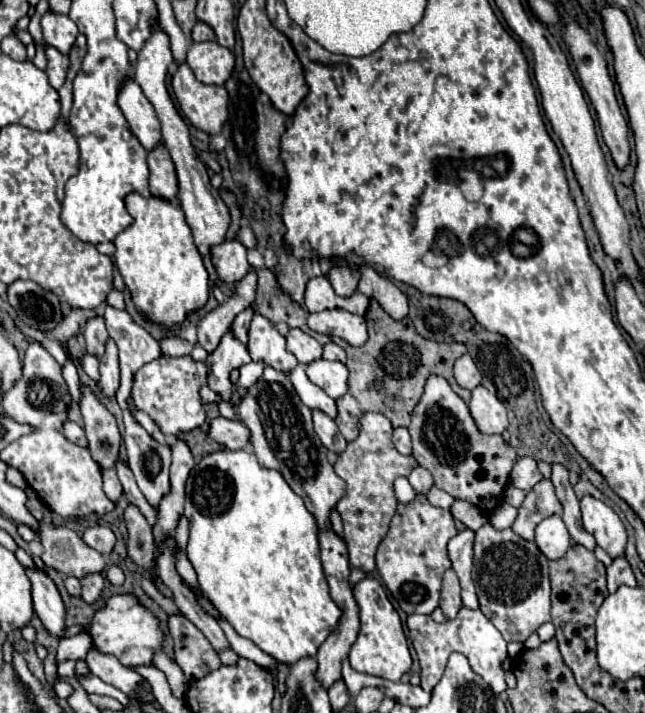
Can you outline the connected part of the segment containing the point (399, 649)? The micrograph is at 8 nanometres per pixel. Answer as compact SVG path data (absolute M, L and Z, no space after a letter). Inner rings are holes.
M367 576L359 584L355 584L353 594L361 610L361 630L359 630L355 644L351 646L349 662L357 672L367 672L367 674L397 682L411 668L411 654L409 654L409 646L403 634L399 614L391 606L379 580L375 580L373 576Z

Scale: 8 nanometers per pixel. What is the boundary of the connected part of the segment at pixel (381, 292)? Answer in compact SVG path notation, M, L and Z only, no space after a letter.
M365 266L361 270L361 280L359 280L357 290L363 292L365 296L369 296L369 298L375 298L381 304L381 308L389 316L393 316L395 320L403 320L409 312L405 294L389 278L377 274L369 266Z

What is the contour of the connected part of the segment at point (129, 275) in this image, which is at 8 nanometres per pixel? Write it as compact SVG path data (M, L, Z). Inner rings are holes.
M131 192L125 196L125 206L127 206L129 214L133 216L133 224L129 228L125 228L113 240L113 244L117 246L115 264L125 280L125 286L129 288L135 306L141 312L145 312L153 322L157 322L165 328L179 324L185 320L185 316L189 312L205 306L205 302L209 298L209 276L207 276L203 260L193 244L193 234L185 220L185 214L177 202L171 202L171 200L165 200L159 196L143 198L137 192Z

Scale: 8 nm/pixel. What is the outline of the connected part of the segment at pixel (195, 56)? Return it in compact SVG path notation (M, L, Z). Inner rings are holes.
M209 40L209 42L193 42L189 46L187 64L191 66L199 82L223 86L233 72L235 58L229 48Z

